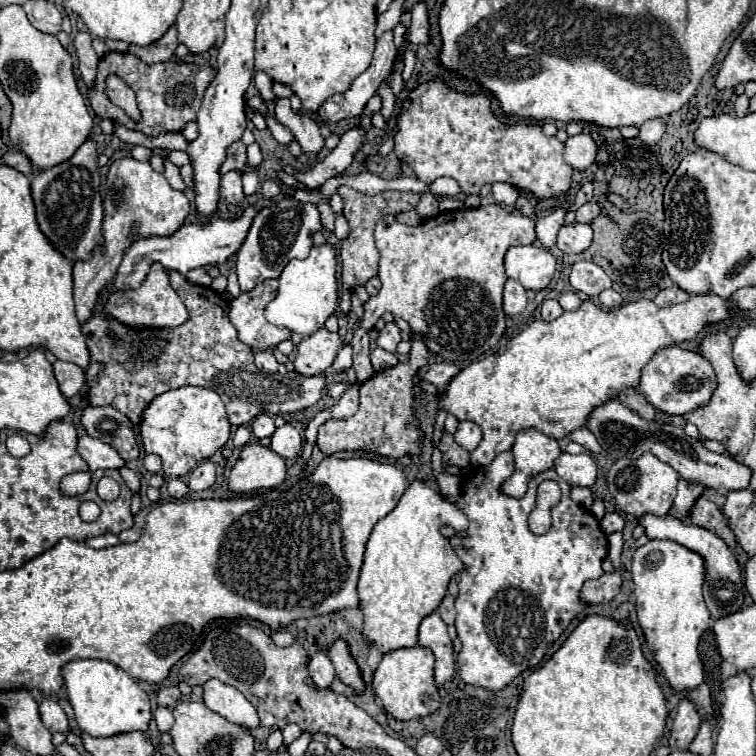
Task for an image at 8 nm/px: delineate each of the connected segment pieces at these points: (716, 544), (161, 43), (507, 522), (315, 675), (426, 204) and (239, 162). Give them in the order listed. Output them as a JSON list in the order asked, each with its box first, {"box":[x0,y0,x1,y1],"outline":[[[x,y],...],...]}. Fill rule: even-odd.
[{"box":[639,514,743,618],"outline":[[[645,514],[639,518],[639,524],[645,528],[645,534],[649,540],[673,540],[693,552],[697,552],[705,560],[705,584],[703,584],[703,598],[711,612],[711,618],[721,618],[725,614],[731,614],[733,610],[739,610],[743,606],[743,582],[741,582],[741,568],[729,546],[713,532],[695,526],[691,522],[683,522],[681,518],[667,514],[667,516],[653,516]]]},{"box":[129,26,177,64],"outline":[[[171,26],[165,36],[145,48],[141,46],[129,46],[129,54],[137,56],[139,60],[143,60],[145,64],[159,64],[159,62],[169,62],[175,56],[175,48],[177,48],[177,30],[175,26]]]},{"box":[441,452,607,690],"outline":[[[501,452],[491,464],[475,468],[471,474],[465,476],[461,496],[455,502],[455,506],[469,518],[469,528],[463,532],[463,536],[457,536],[455,528],[447,524],[441,526],[441,534],[449,540],[451,548],[465,564],[465,568],[455,574],[455,580],[459,584],[459,596],[455,600],[455,628],[463,644],[461,652],[457,654],[459,676],[465,684],[481,686],[487,690],[503,690],[511,680],[515,680],[525,670],[535,668],[543,660],[547,650],[563,634],[571,620],[575,620],[587,608],[587,604],[581,600],[581,588],[585,580],[595,580],[603,574],[601,562],[607,556],[607,536],[601,530],[597,518],[569,498],[571,486],[565,480],[557,478],[557,472],[553,468],[535,474],[523,498],[511,498],[501,494],[501,482],[505,482],[511,474],[511,452]],[[543,480],[555,480],[561,486],[563,496],[559,504],[551,510],[551,530],[537,536],[529,530],[527,518],[535,508],[535,492]]]},{"box":[309,652,335,688],"outline":[[[315,652],[309,660],[309,676],[315,682],[315,686],[319,688],[329,688],[331,682],[335,680],[335,668],[331,664],[331,660],[327,658],[327,654],[323,652]]]},{"box":[415,194,439,218],"outline":[[[423,194],[415,210],[417,210],[419,216],[423,216],[423,218],[433,218],[433,216],[439,214],[439,202],[437,202],[437,198],[435,198],[433,194]]]},{"box":[219,142,247,174],"outline":[[[233,142],[229,148],[227,148],[227,158],[225,162],[219,166],[219,174],[227,174],[229,170],[241,170],[245,168],[247,164],[247,152],[245,152],[245,144],[243,142]]]}]

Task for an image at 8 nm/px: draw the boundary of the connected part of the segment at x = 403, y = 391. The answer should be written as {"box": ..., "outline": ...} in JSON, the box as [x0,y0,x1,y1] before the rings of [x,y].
{"box":[317,364,421,458],"outline":[[[395,364],[371,380],[361,384],[361,404],[357,414],[353,414],[347,420],[327,420],[319,428],[317,446],[325,456],[331,456],[335,452],[343,450],[365,450],[375,452],[387,458],[401,458],[405,454],[419,454],[419,442],[421,432],[417,430],[415,418],[413,418],[413,376],[417,370],[413,370],[407,364]]]}

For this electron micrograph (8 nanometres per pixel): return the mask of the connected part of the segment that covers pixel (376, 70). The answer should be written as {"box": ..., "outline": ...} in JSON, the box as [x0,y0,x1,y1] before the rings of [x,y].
{"box":[319,32,395,124],"outline":[[[385,32],[377,40],[371,66],[361,76],[357,76],[345,92],[333,94],[329,100],[325,100],[325,104],[319,108],[321,120],[327,120],[329,124],[337,124],[341,120],[359,116],[367,100],[377,92],[379,84],[389,76],[393,64],[395,64],[393,32]]]}

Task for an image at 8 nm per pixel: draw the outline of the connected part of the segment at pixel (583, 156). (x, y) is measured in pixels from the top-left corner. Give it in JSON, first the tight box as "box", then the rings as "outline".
{"box":[565,132,597,170],"outline":[[[581,132],[577,136],[569,136],[569,140],[565,142],[565,162],[577,170],[585,170],[595,162],[595,154],[597,154],[597,144],[595,140]]]}

